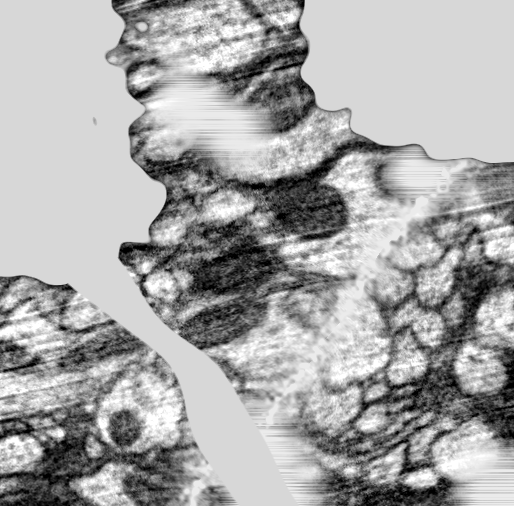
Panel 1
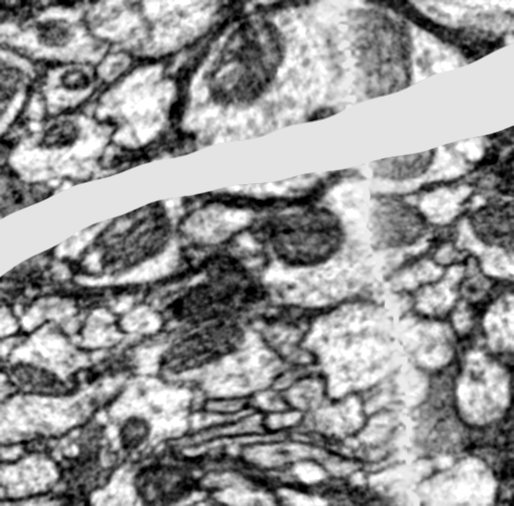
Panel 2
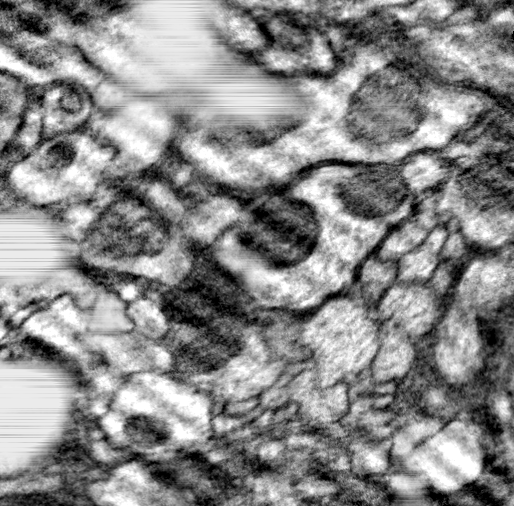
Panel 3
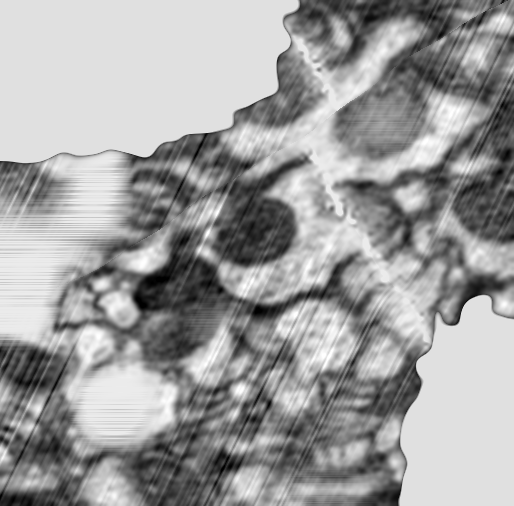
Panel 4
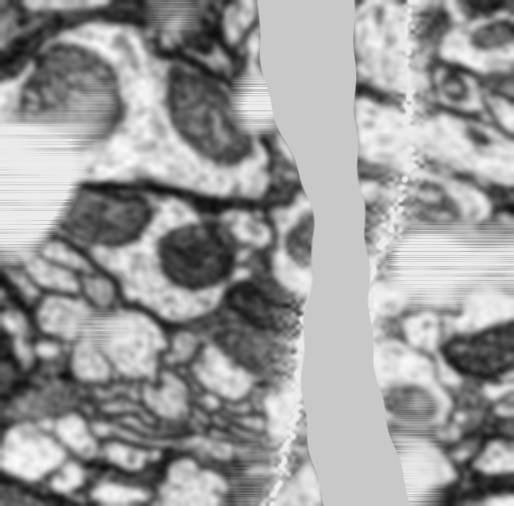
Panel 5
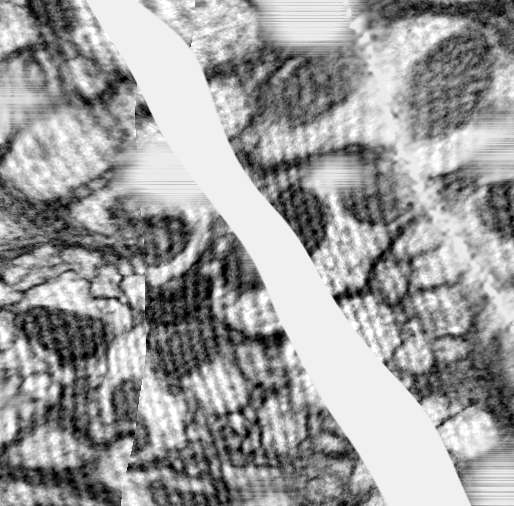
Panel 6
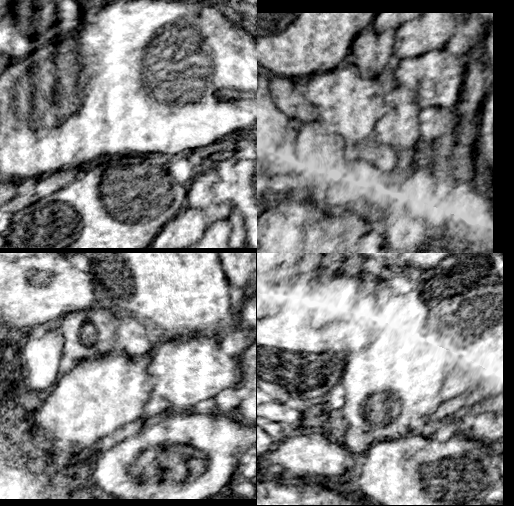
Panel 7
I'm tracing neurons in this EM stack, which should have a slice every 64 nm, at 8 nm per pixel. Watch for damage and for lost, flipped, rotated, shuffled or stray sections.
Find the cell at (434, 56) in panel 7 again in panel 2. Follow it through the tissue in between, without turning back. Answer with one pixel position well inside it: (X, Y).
(433, 343)

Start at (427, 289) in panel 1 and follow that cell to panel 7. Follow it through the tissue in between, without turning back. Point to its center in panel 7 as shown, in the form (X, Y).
(434, 28)

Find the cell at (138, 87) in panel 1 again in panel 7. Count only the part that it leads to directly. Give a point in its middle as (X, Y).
(131, 334)

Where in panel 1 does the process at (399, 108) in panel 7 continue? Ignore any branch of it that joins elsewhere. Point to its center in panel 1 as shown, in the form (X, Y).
(407, 361)

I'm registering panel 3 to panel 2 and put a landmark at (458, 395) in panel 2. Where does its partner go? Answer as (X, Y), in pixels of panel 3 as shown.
(435, 360)

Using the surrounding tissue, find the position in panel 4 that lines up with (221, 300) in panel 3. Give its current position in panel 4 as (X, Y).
(195, 288)

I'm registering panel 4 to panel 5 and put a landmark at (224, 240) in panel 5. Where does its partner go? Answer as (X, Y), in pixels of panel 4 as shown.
(232, 215)

